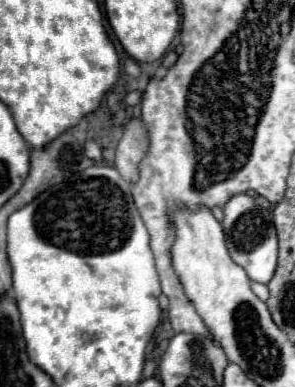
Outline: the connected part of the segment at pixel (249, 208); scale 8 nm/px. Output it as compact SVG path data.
M249 195L231 197L223 211L225 211L223 231L227 235L227 247L233 261L245 269L251 281L269 283L277 267L277 235L275 235L271 211L257 207L253 197Z

